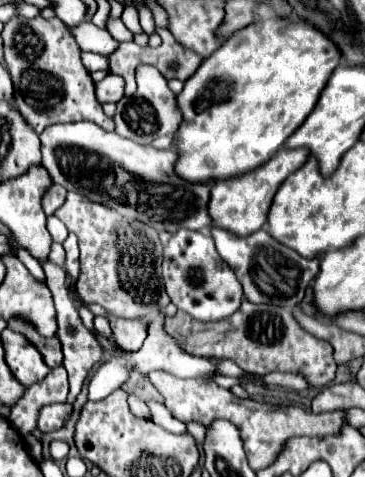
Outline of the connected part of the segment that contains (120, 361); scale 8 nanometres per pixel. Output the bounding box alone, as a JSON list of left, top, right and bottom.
[87,314,215,402]

